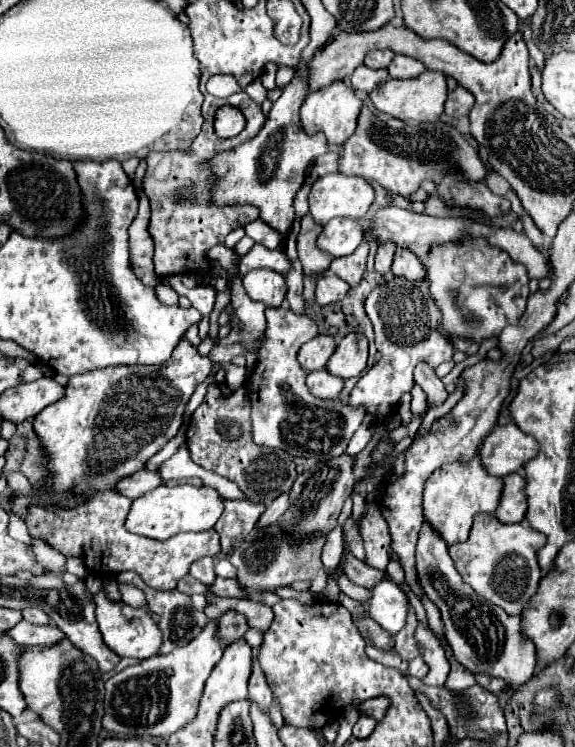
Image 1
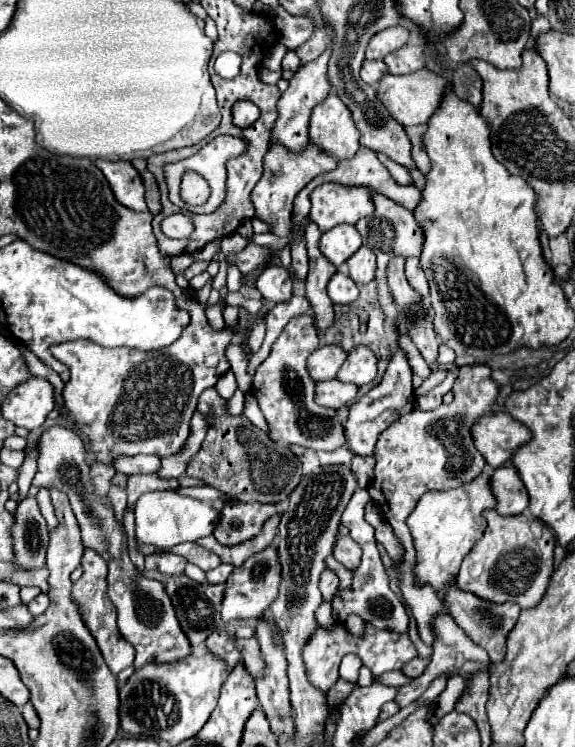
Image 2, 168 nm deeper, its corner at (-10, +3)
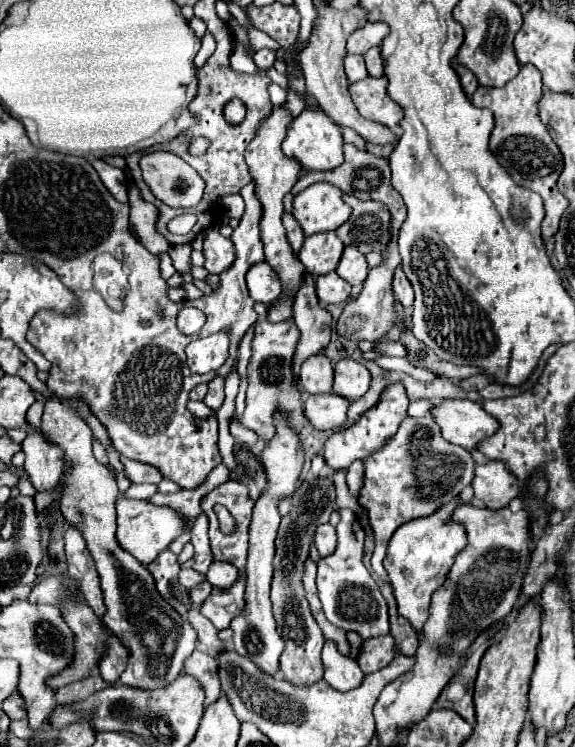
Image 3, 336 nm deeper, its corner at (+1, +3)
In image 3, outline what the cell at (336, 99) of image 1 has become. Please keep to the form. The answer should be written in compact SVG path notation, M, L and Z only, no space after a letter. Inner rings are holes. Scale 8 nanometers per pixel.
M302 110L302 114L296 116L288 126L288 136L282 142L282 154L308 170L332 170L344 162L342 144L344 140L340 128L336 128L322 110Z

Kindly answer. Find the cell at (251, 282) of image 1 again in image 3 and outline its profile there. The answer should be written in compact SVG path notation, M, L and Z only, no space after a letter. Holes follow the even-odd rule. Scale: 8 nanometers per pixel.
M258 262L246 272L246 284L248 284L250 298L262 304L270 304L282 292L278 274L266 262Z

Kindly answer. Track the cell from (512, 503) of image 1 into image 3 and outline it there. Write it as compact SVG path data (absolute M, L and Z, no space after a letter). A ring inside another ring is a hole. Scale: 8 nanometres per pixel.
M502 462L476 464L476 474L472 480L474 496L486 504L490 510L500 510L508 506L512 498L520 492L518 478Z

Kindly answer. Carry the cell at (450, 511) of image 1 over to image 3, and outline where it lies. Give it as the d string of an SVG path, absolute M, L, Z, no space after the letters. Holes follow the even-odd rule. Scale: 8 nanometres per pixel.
M452 500L426 518L402 524L394 532L388 546L384 568L388 572L398 602L398 612L414 626L416 632L420 632L424 622L428 620L428 606L432 594L444 584L456 554L466 546L466 532L460 524L442 524L458 504L460 504L458 500Z

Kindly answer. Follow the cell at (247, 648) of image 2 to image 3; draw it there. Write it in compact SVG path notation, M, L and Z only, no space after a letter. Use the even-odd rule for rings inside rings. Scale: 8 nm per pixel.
M192 606L192 608L188 610L186 618L188 618L188 622L190 622L190 624L196 628L196 632L198 632L198 642L196 642L196 648L198 648L198 650L202 650L202 652L214 656L214 654L218 654L220 650L226 648L226 646L220 642L218 632L214 630L212 622L208 622L208 618L204 618L204 616L198 612L196 606Z

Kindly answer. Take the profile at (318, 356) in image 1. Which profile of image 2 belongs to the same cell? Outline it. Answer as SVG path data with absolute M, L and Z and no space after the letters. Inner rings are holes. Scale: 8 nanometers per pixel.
M323 344L309 356L307 370L315 382L331 380L337 376L345 358L347 358L347 352L339 344Z

